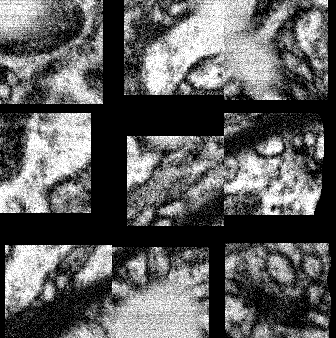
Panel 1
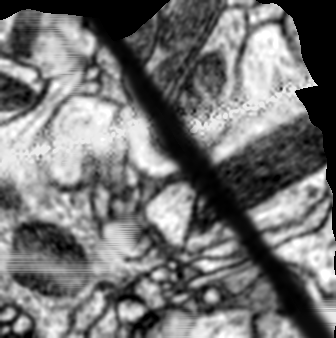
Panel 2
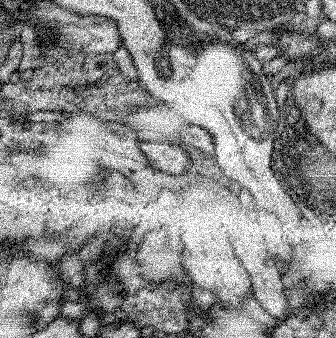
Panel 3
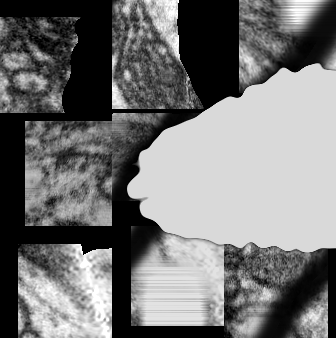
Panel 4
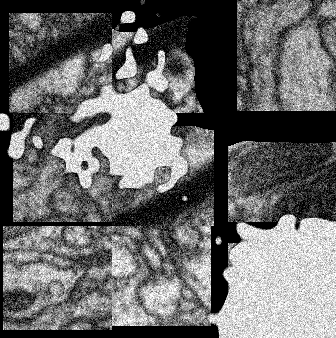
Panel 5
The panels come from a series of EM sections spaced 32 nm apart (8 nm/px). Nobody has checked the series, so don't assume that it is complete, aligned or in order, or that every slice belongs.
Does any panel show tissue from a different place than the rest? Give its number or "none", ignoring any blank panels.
2

